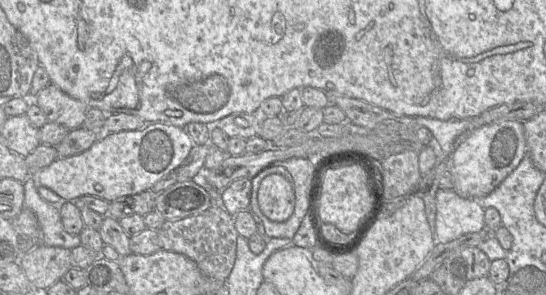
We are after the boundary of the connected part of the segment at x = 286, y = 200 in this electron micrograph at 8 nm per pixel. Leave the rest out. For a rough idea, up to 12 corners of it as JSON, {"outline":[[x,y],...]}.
{"outline":[[285,167],[259,172],[261,214],[284,222],[295,207],[293,182]]}

